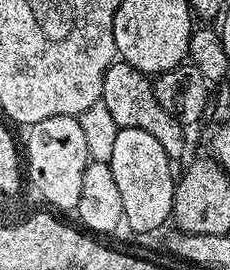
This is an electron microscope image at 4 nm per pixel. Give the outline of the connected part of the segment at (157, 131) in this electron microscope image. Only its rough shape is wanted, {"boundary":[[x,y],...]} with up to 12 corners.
{"boundary":[[115,61],[100,102],[118,127],[144,129],[171,161],[187,128],[164,113],[151,76]]}

